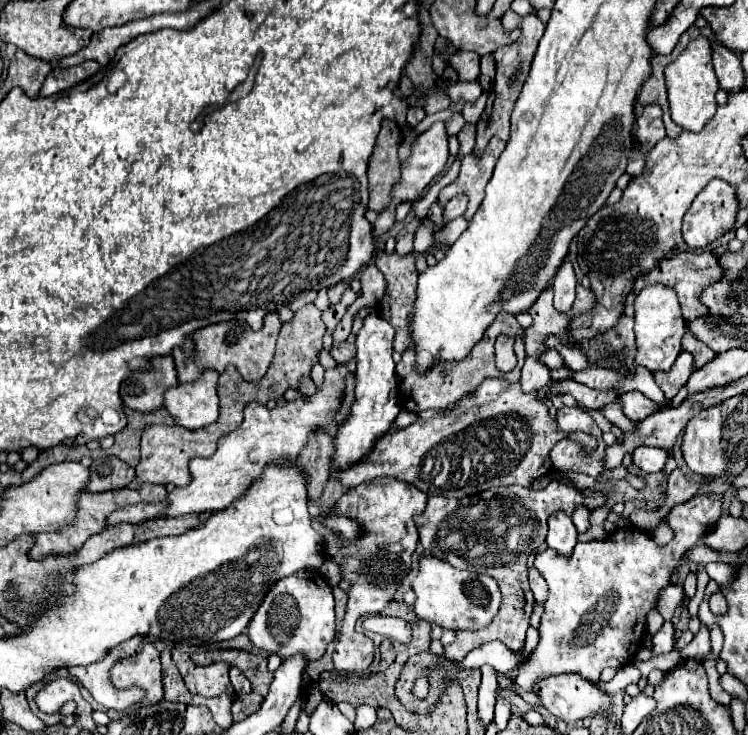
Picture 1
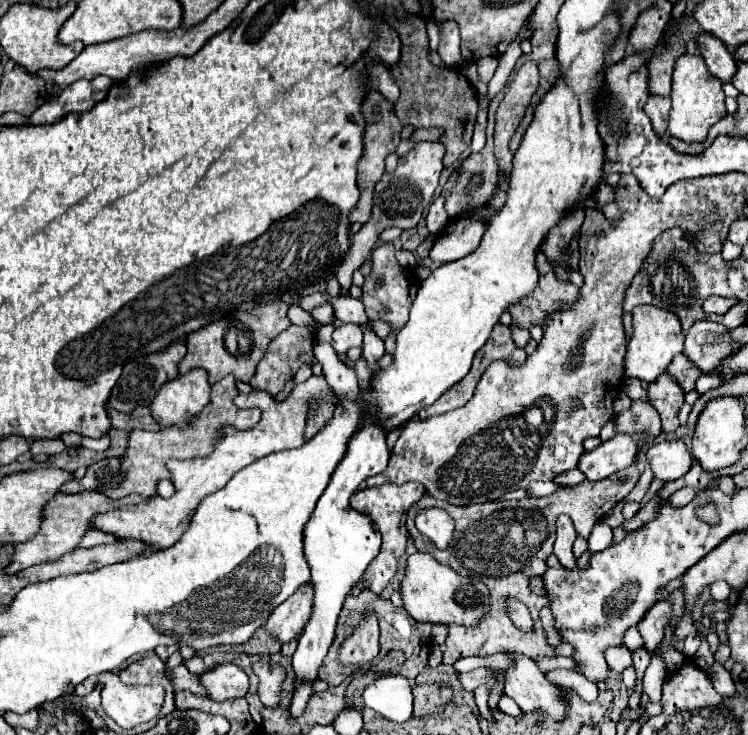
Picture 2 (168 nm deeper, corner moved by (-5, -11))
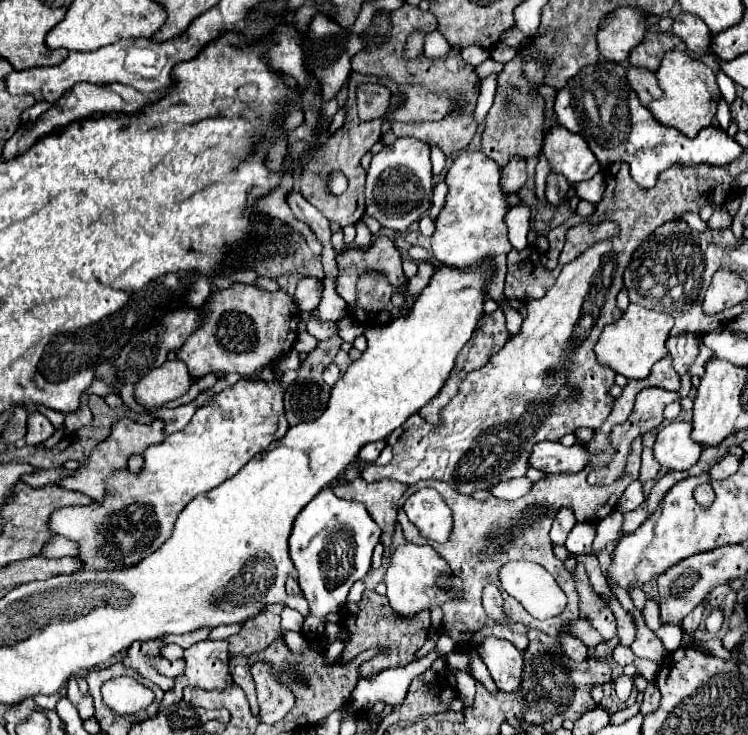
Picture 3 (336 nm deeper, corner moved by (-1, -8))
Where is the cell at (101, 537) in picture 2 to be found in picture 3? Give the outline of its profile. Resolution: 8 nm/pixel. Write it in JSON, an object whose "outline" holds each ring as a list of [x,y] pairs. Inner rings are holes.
{"outline":[[[49,537],[43,551],[39,555],[51,557],[51,559],[59,559],[59,557],[75,557],[77,555],[77,547],[71,541],[65,541],[65,537]]]}

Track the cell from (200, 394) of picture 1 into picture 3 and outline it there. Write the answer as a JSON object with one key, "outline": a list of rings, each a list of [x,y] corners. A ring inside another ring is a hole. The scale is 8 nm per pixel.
{"outline":[[[165,361],[161,367],[151,369],[135,383],[135,401],[143,407],[163,407],[179,399],[191,387],[189,371],[183,361]]]}

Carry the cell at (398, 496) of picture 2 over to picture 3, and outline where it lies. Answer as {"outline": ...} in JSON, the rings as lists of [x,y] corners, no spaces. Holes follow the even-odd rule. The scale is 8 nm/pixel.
{"outline":[[[363,477],[333,487],[333,493],[337,493],[337,497],[359,501],[367,507],[373,521],[383,529],[381,535],[383,545],[391,543],[391,535],[397,523],[397,503],[405,491],[407,491],[405,483],[397,483],[393,479],[365,483]]]}

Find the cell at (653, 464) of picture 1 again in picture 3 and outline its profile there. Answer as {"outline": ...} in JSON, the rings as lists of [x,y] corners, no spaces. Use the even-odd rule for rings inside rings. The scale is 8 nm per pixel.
{"outline":[[[673,421],[659,431],[653,451],[663,467],[683,471],[699,461],[703,447],[691,439],[691,429],[687,421]]]}

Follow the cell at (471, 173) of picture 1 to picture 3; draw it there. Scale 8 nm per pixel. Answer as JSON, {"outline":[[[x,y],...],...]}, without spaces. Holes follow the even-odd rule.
{"outline":[[[515,155],[509,159],[509,163],[503,167],[503,177],[501,177],[501,185],[505,189],[505,193],[515,193],[523,183],[525,183],[525,159]]]}

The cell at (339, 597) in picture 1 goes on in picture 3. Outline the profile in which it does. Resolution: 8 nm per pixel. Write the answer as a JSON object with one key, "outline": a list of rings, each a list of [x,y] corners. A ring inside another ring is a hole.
{"outline":[[[365,589],[363,599],[359,603],[347,603],[341,609],[341,625],[347,629],[349,637],[353,637],[347,643],[347,647],[341,653],[341,657],[339,657],[343,663],[351,661],[361,651],[367,651],[371,647],[379,647],[383,651],[383,653],[378,654],[361,665],[359,668],[361,676],[378,673],[389,667],[411,663],[413,661],[413,653],[425,643],[427,631],[431,627],[429,611],[421,611],[421,613],[417,613],[413,617],[401,617],[399,613],[395,613],[391,608],[386,596],[377,595],[375,591],[369,591],[369,589]]]}

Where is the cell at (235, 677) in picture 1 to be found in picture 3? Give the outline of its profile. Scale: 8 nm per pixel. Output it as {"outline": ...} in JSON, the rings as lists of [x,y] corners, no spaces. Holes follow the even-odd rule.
{"outline":[[[201,641],[185,649],[185,673],[175,677],[171,691],[165,691],[165,697],[157,713],[165,711],[169,705],[175,705],[183,697],[187,685],[199,689],[225,689],[231,685],[229,677],[229,643],[227,641]]]}

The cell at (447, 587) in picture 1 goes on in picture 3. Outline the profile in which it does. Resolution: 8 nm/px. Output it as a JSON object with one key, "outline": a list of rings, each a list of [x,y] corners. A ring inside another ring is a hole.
{"outline":[[[405,543],[399,545],[391,553],[391,563],[385,573],[387,585],[387,599],[391,607],[401,615],[413,615],[421,609],[431,609],[435,605],[443,605],[445,601],[461,597],[461,579],[449,573],[449,565],[429,549],[429,545],[415,545]]]}

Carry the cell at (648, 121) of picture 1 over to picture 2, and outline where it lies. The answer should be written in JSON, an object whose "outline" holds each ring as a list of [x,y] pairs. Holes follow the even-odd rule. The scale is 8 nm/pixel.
{"outline":[[[649,96],[649,102],[645,104],[645,114],[651,118],[653,130],[659,138],[667,134],[667,122],[669,122],[669,110],[671,110],[671,100],[661,98],[661,96]]]}

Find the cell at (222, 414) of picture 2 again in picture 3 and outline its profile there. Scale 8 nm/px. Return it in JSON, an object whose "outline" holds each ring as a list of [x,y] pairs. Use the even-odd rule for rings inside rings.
{"outline":[[[123,417],[123,419],[113,423],[111,433],[107,435],[107,439],[91,449],[89,457],[81,463],[81,467],[73,475],[67,475],[57,485],[67,489],[67,491],[79,491],[79,493],[83,493],[83,495],[87,495],[87,497],[91,497],[95,501],[101,501],[101,497],[105,495],[105,483],[101,479],[105,475],[109,475],[109,473],[115,473],[117,469],[125,469],[129,455],[143,453],[149,445],[155,445],[155,443],[159,443],[163,439],[165,439],[165,435],[163,435],[163,421],[161,419],[155,419],[153,423],[145,425],[145,423],[135,423],[135,421],[127,419],[127,417]]]}

